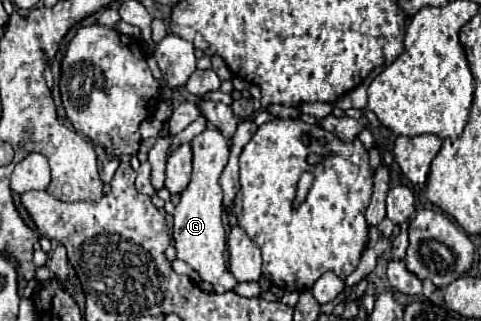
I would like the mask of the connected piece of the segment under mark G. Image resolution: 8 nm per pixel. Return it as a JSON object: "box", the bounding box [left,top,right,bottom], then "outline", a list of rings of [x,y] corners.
{"box":[173,125,237,293],"outline":[[[207,125],[207,129],[191,141],[192,172],[189,187],[181,193],[181,201],[175,209],[173,221],[173,243],[177,249],[177,259],[191,265],[199,277],[213,285],[215,293],[231,291],[237,281],[227,271],[225,265],[225,231],[221,223],[223,215],[223,193],[219,185],[219,175],[229,157],[229,141],[221,135],[217,127]]]}

